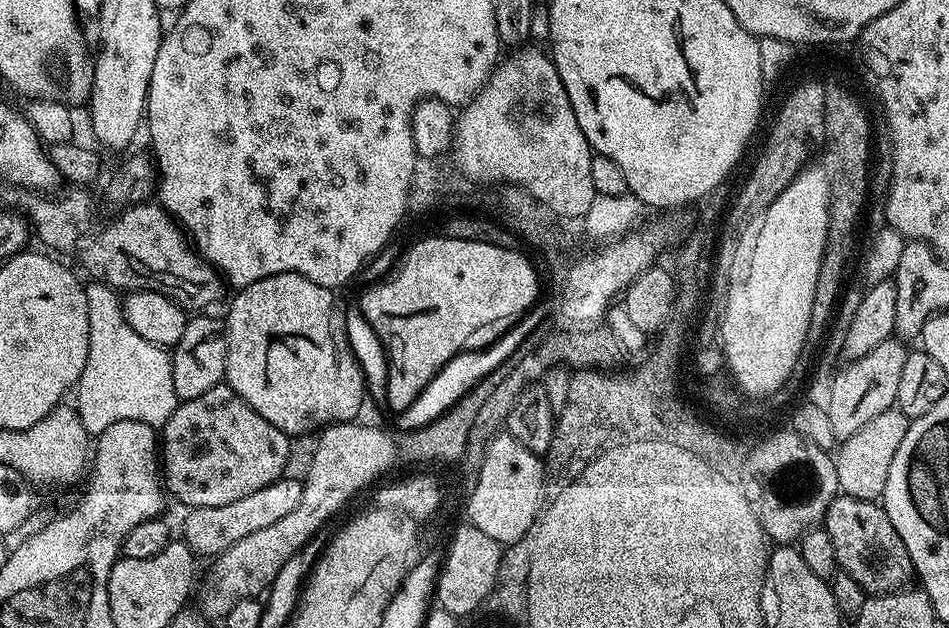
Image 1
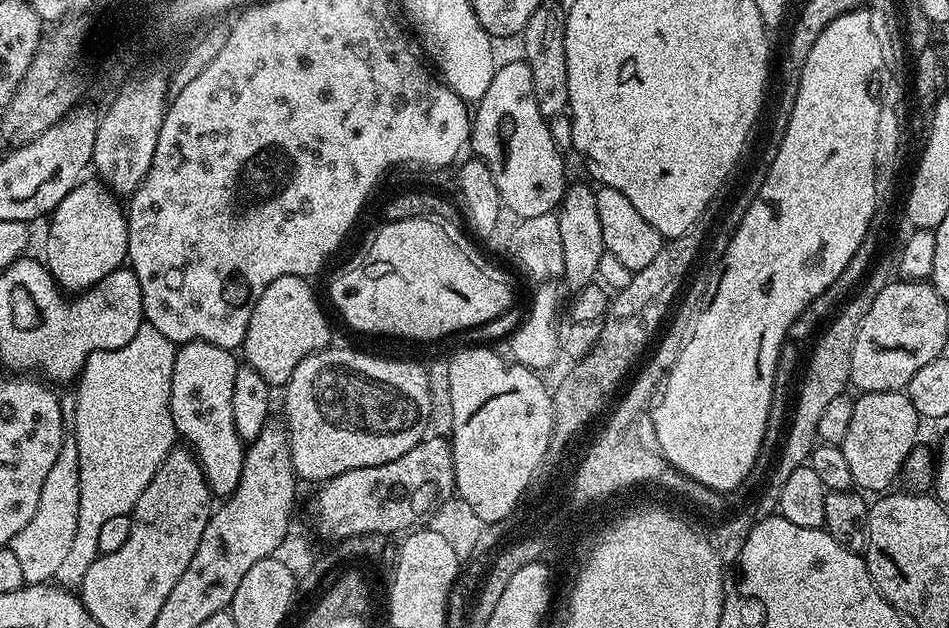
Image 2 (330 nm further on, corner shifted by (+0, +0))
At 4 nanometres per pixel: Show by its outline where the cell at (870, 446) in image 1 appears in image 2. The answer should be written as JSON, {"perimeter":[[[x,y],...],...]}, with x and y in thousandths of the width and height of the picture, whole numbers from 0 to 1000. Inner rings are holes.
{"perimeter":[[[953,621],[911,624],[903,629],[898,645],[900,659],[896,659],[896,680],[891,685],[891,697],[884,707],[887,723],[891,723],[898,769],[911,785],[935,785],[943,772],[940,769],[949,763],[955,729],[967,710],[965,693],[972,680],[970,666]]]}

